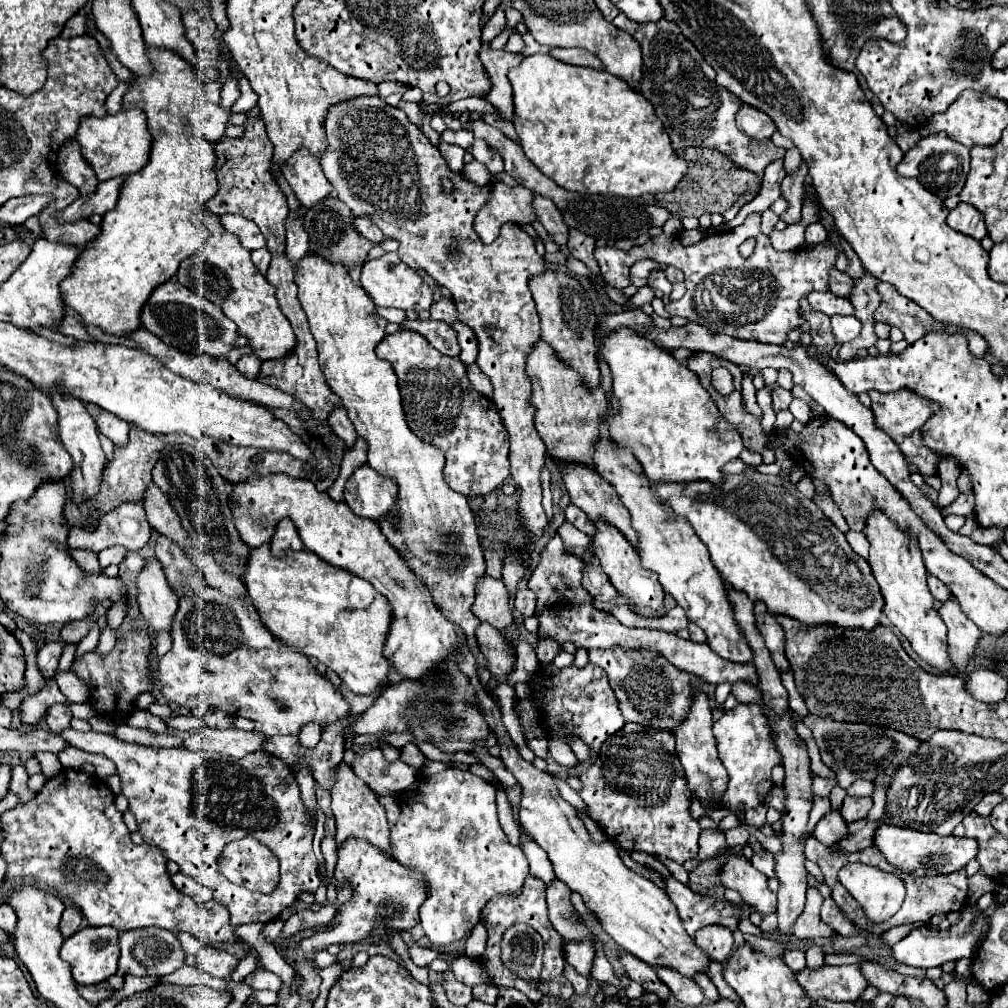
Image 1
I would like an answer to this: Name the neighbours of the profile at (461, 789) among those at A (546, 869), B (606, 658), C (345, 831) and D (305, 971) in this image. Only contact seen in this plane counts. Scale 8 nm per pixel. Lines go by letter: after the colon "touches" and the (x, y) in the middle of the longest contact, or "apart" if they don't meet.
A: touches (526, 859)
B: apart
C: touches (390, 842)
D: touches (424, 879)

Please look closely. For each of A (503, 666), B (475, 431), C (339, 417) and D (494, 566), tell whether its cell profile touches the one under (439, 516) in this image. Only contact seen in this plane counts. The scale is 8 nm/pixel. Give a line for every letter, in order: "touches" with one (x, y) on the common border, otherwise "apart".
A: touches (478, 646)
B: touches (408, 424)
C: touches (350, 420)
D: touches (484, 561)

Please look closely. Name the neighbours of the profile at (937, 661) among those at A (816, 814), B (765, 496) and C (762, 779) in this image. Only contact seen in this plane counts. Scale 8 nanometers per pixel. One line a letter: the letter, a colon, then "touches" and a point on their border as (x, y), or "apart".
A: apart
B: touches (877, 584)
C: apart

